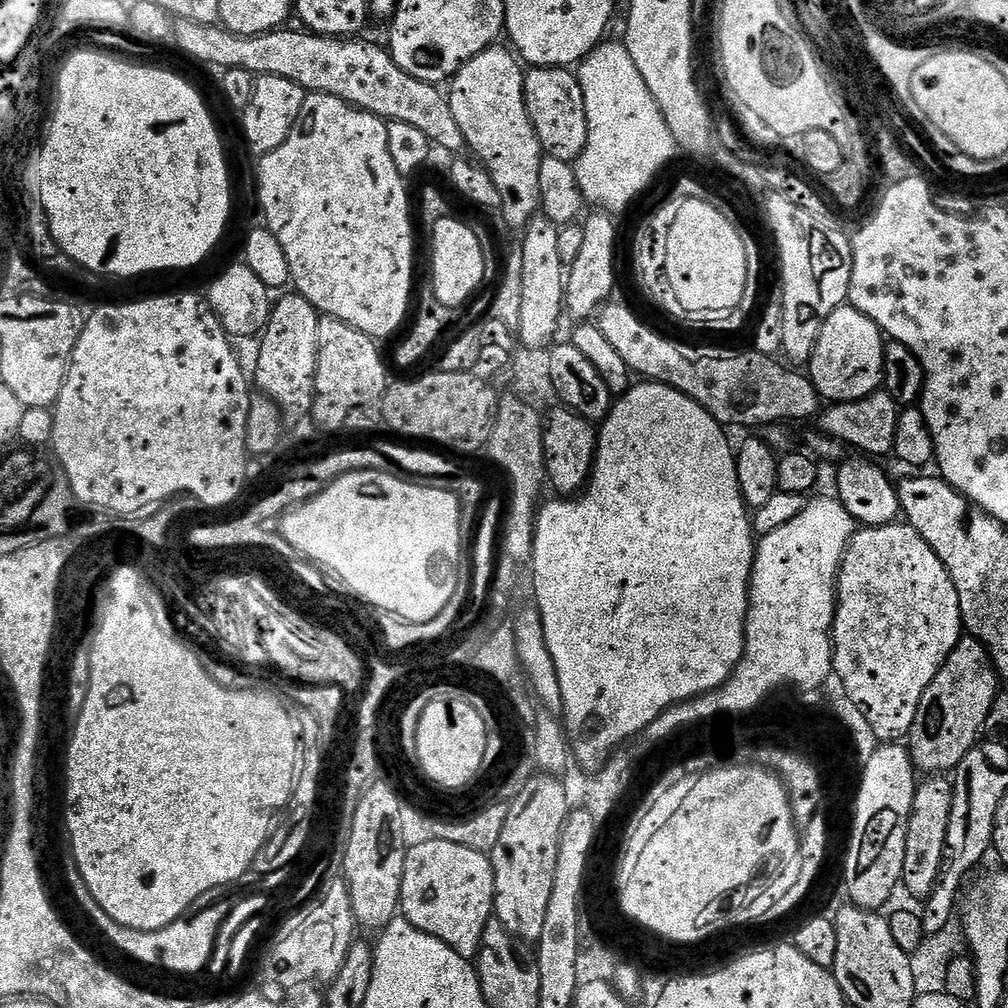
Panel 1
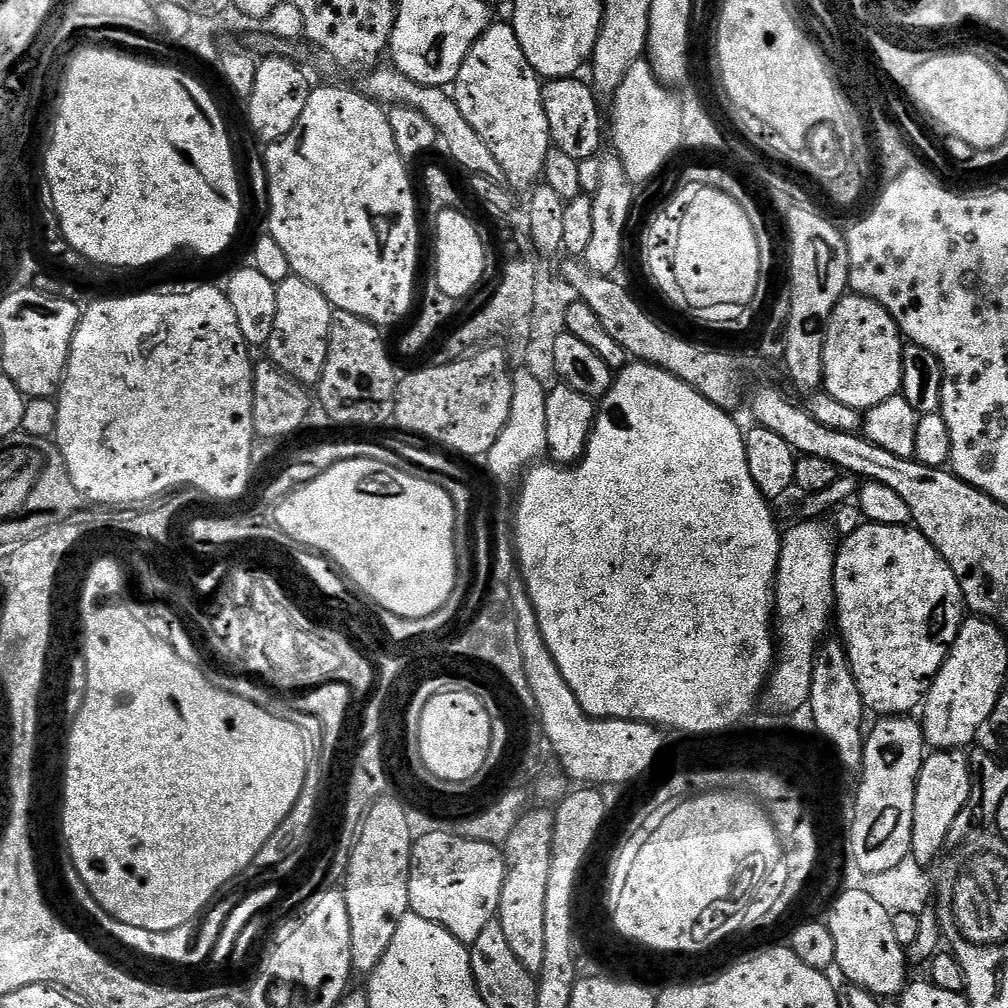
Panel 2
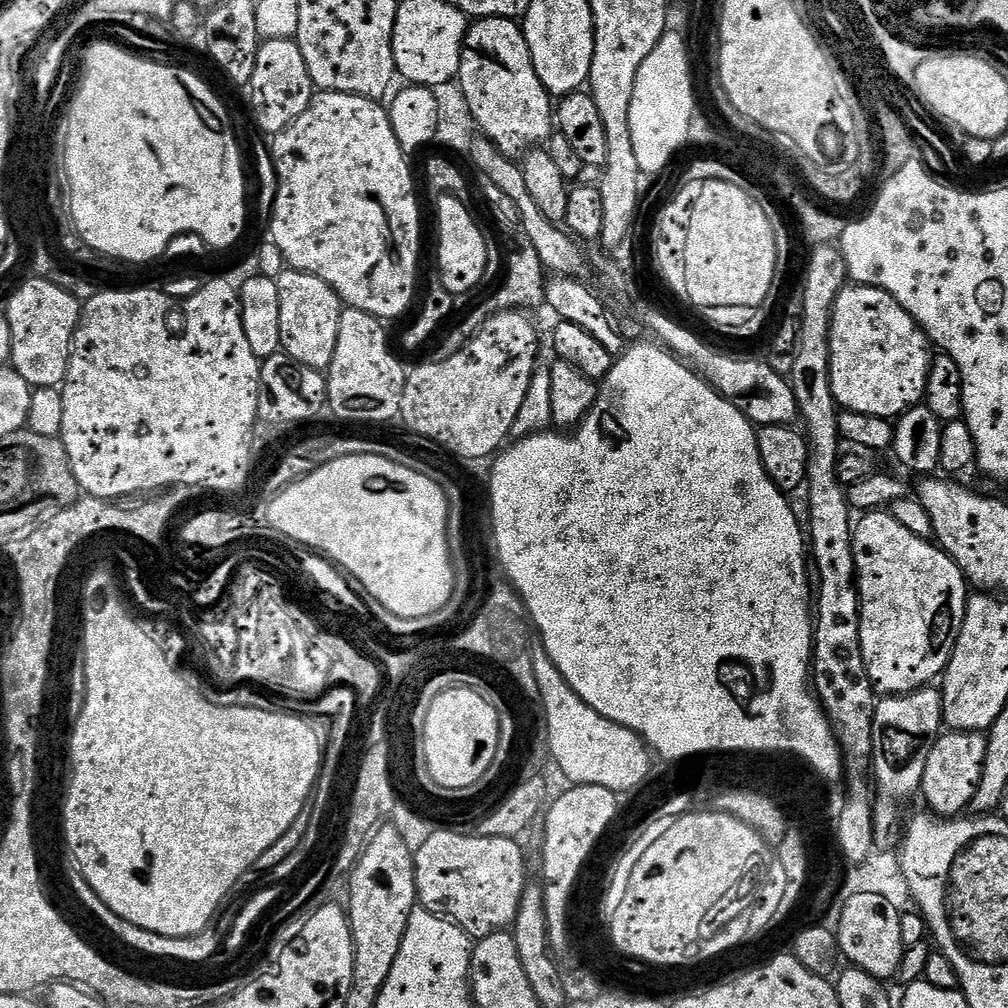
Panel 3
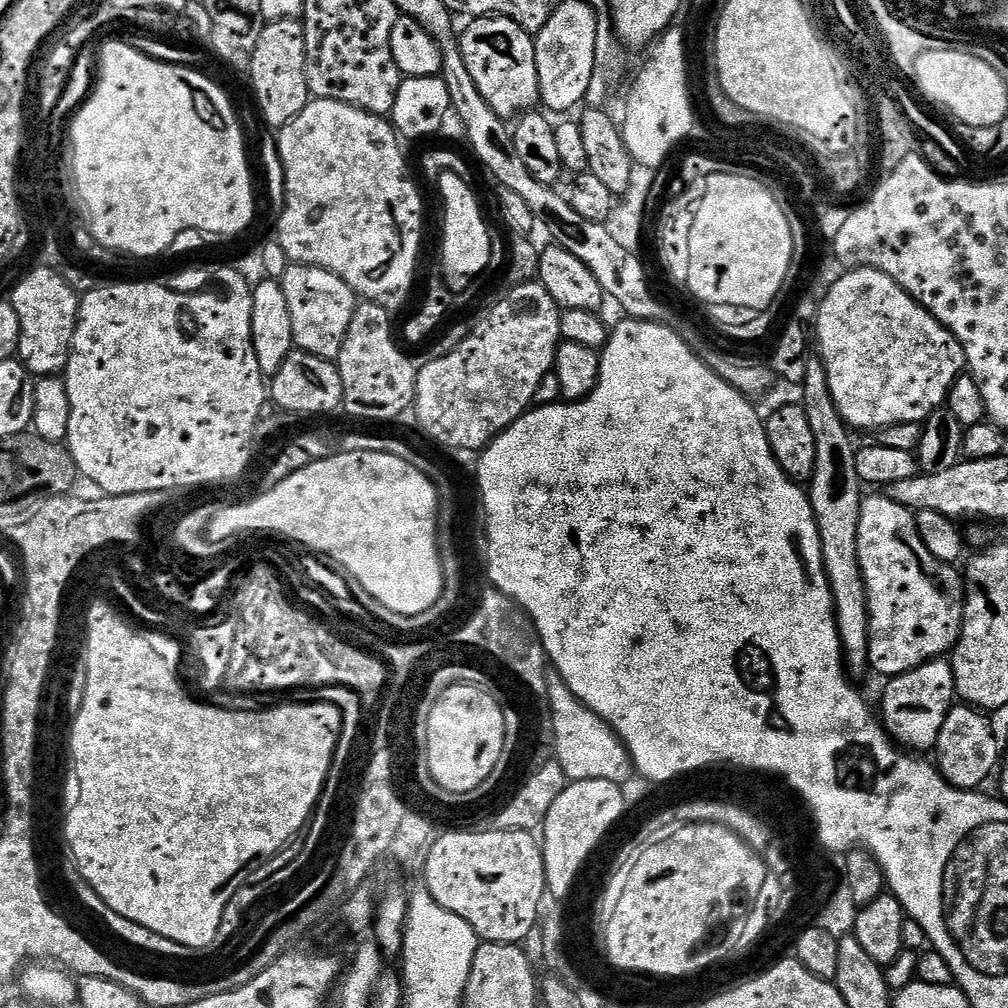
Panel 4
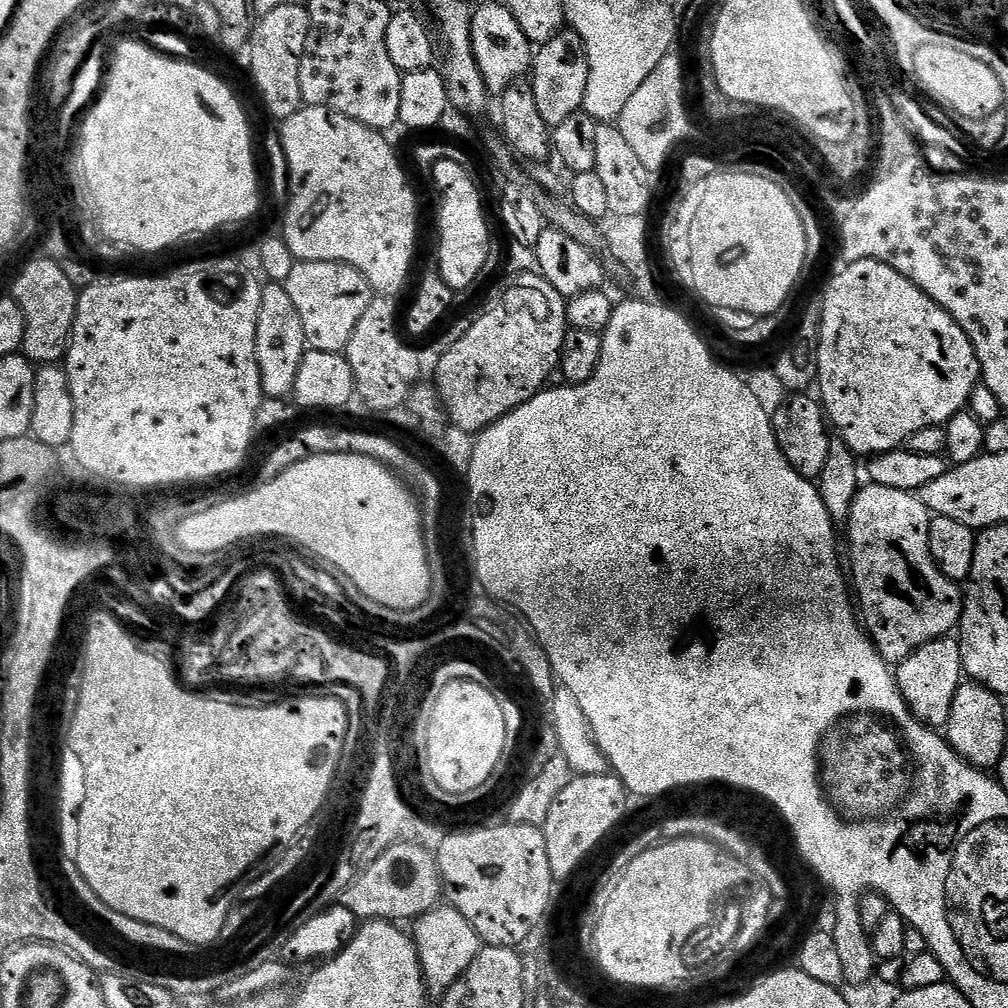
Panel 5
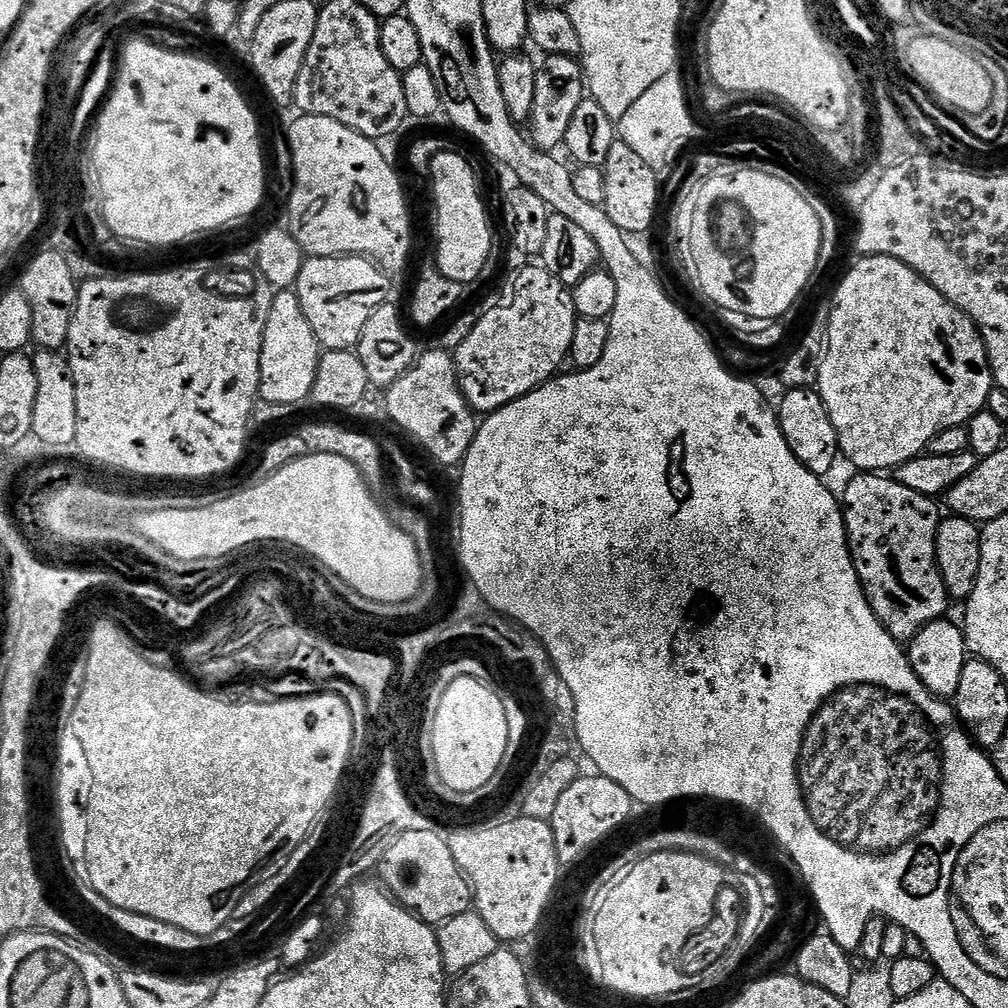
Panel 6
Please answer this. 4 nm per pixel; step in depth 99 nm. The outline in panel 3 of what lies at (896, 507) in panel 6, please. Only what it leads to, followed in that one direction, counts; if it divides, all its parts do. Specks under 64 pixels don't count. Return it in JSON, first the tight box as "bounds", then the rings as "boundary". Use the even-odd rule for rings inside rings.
{"bounds":[852,510,970,697],"boundary":[[[888,510],[865,512],[855,521],[852,530],[852,553],[856,563],[856,584],[860,588],[860,645],[862,646],[862,658],[866,658],[866,674],[870,674],[872,687],[881,697],[905,696],[907,692],[929,687],[935,681],[932,679],[935,676],[937,679],[947,668],[956,639],[962,630],[970,595],[970,585],[965,580],[962,570],[944,553],[943,548],[937,546],[931,539],[906,530],[906,526],[902,526],[902,522],[898,522],[898,518],[894,518]]]}

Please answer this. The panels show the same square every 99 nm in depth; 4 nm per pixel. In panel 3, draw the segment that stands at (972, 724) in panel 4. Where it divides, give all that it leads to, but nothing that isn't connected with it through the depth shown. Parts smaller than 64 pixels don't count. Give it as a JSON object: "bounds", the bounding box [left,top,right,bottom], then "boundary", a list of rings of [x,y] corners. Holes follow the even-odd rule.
{"bounds":[920,731,988,818],"boundary":[[[945,731],[934,742],[930,758],[926,758],[926,774],[922,774],[920,792],[929,809],[941,818],[956,818],[972,803],[986,762],[988,738],[982,732]]]}

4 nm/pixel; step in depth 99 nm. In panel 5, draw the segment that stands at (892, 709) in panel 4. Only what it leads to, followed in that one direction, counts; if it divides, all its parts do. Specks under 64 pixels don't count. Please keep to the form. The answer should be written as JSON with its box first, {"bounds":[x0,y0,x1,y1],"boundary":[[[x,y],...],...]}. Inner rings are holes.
{"bounds":[894,634,964,729],"boundary":[[[949,634],[926,642],[926,646],[918,646],[914,654],[895,665],[894,675],[908,709],[924,724],[943,729],[950,718],[950,706],[954,706],[954,694],[958,694],[964,676],[959,639]]]}

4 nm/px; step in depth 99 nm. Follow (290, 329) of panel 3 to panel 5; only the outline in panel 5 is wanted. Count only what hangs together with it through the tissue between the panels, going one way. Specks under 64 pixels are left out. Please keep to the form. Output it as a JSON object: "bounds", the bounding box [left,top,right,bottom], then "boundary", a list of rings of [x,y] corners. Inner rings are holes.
{"bounds":[282,260,374,353],"boundary":[[[297,260],[290,270],[290,278],[286,278],[282,283],[286,294],[290,294],[294,307],[298,309],[298,318],[302,318],[305,345],[314,352],[343,353],[350,342],[350,334],[354,334],[354,326],[358,326],[358,318],[362,318],[366,306],[370,306],[370,302],[374,299],[372,287],[359,270],[334,262]]]}

